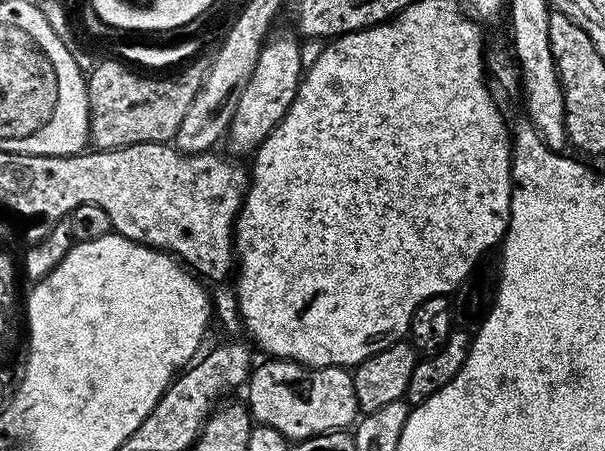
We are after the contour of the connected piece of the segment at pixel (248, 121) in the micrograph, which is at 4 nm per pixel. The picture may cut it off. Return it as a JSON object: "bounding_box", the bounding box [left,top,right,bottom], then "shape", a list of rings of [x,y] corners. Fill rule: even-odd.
{"bounding_box":[226,35,306,153],"shape":[[[295,35],[275,36],[265,43],[258,54],[258,62],[254,62],[250,82],[246,82],[242,98],[238,98],[238,106],[234,110],[234,118],[230,122],[226,137],[229,153],[255,153],[260,144],[282,122],[286,110],[290,110],[296,92],[300,89],[300,82],[306,71],[306,60],[300,57],[301,41]]]}

